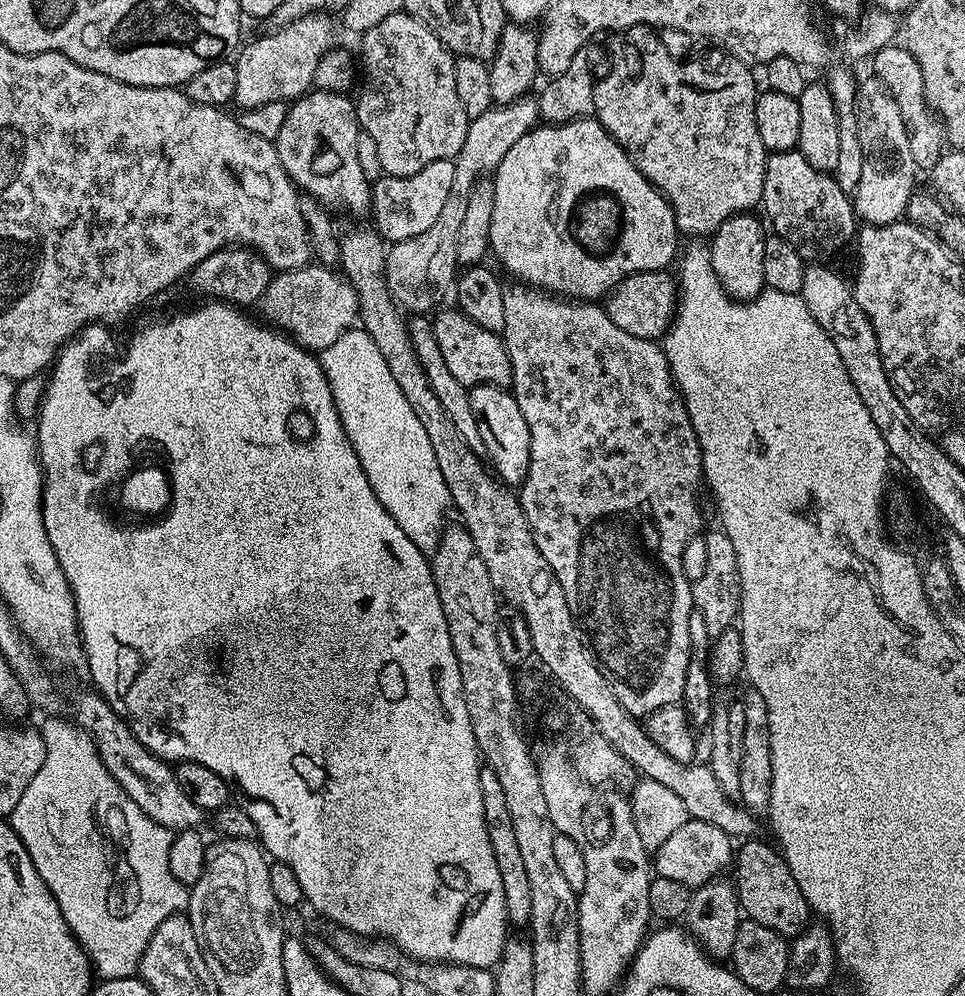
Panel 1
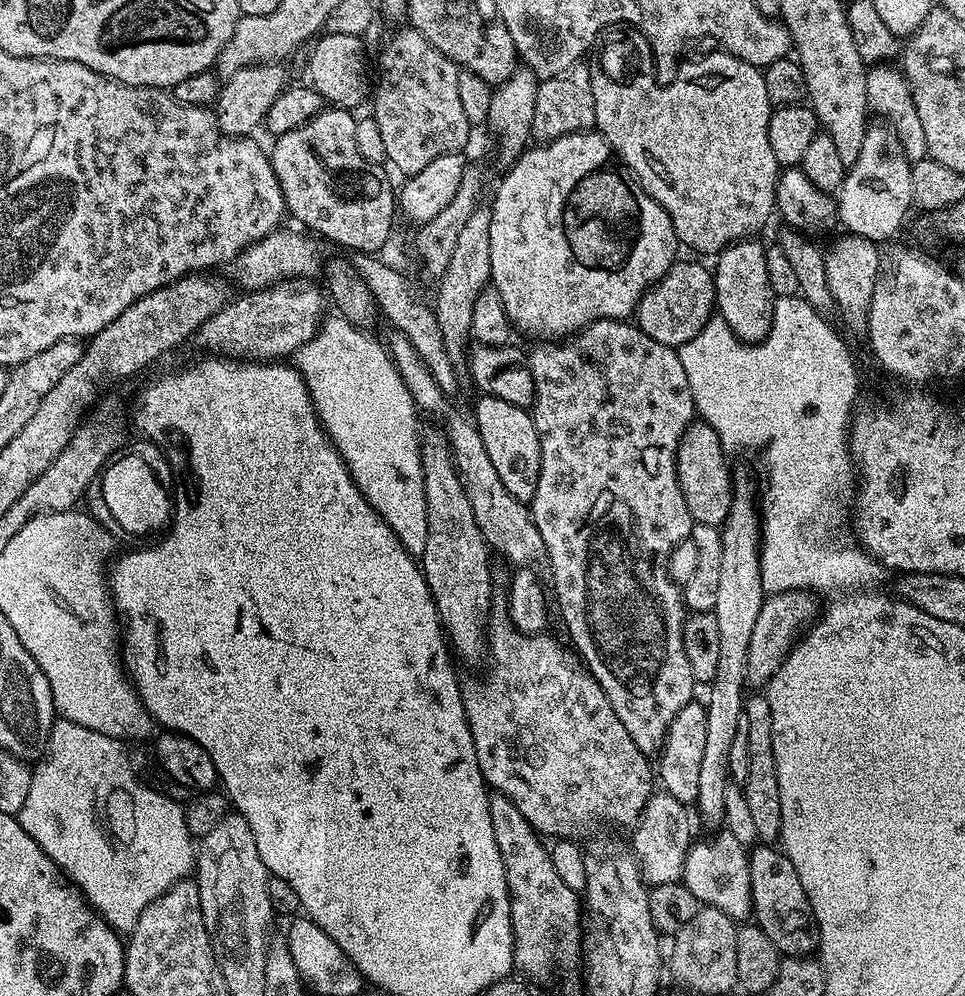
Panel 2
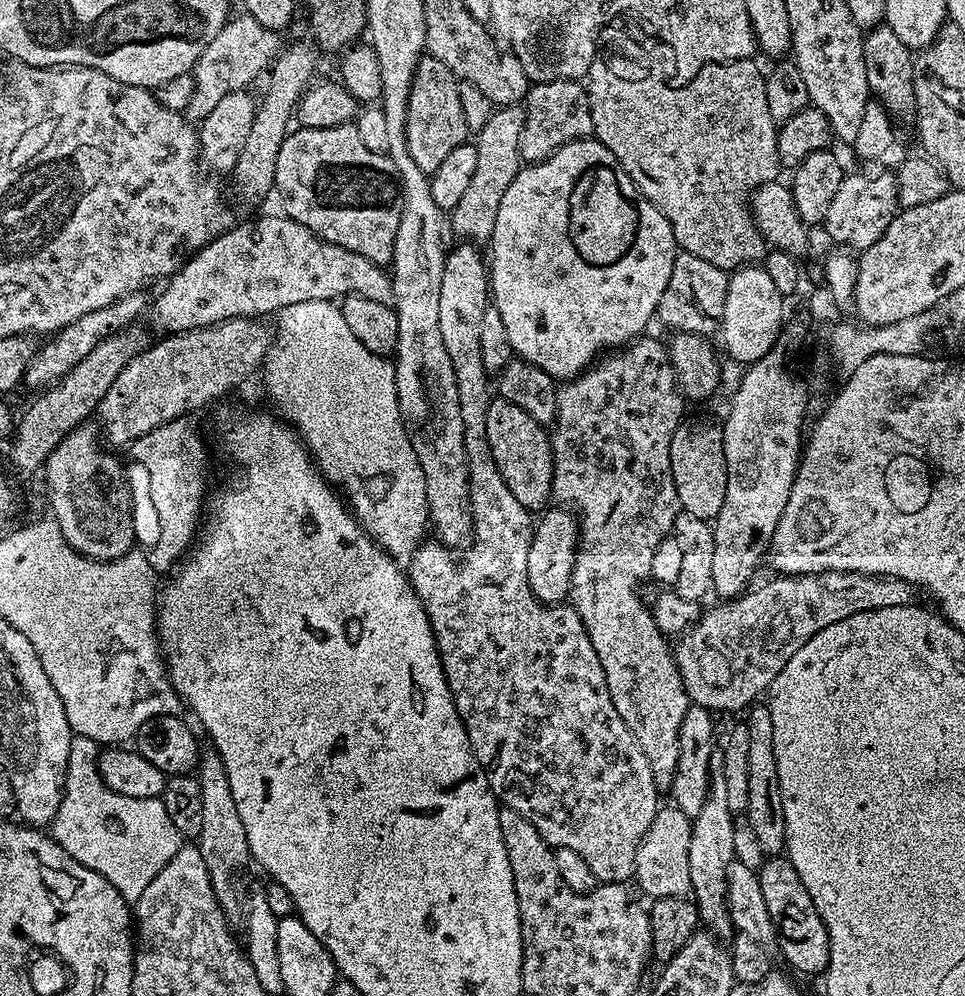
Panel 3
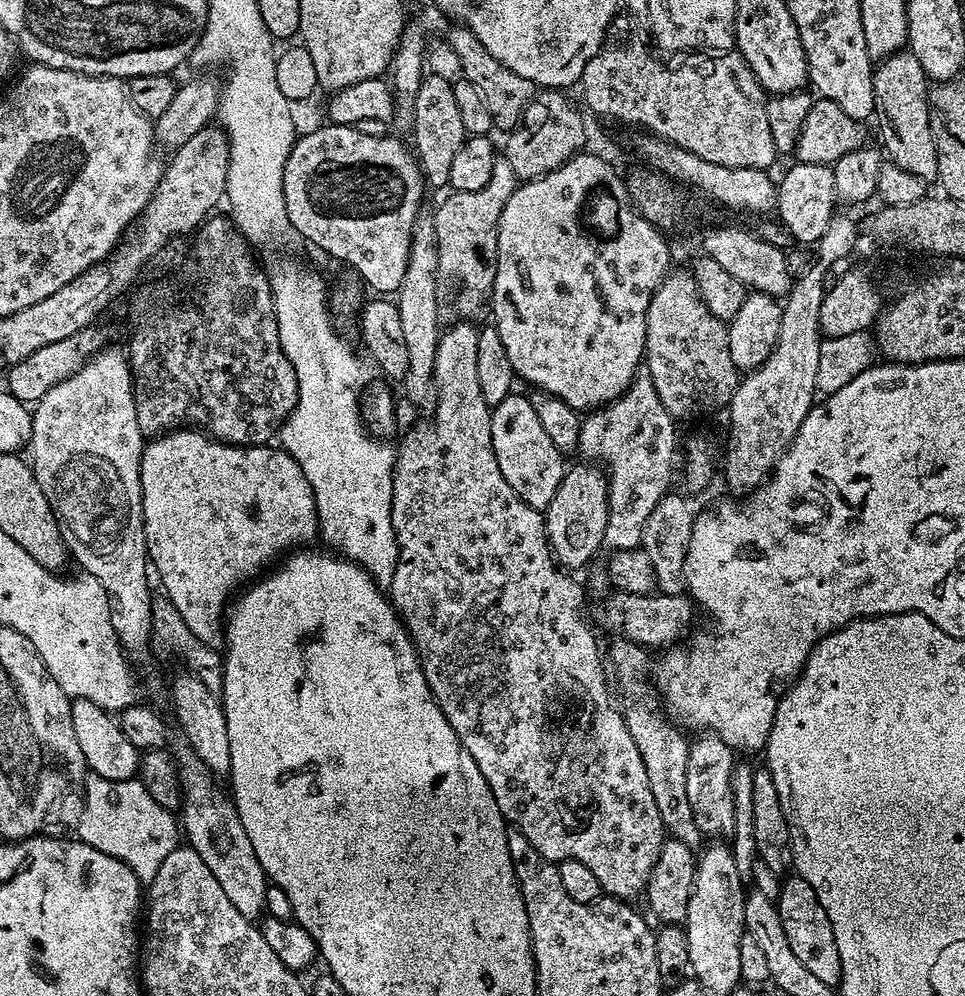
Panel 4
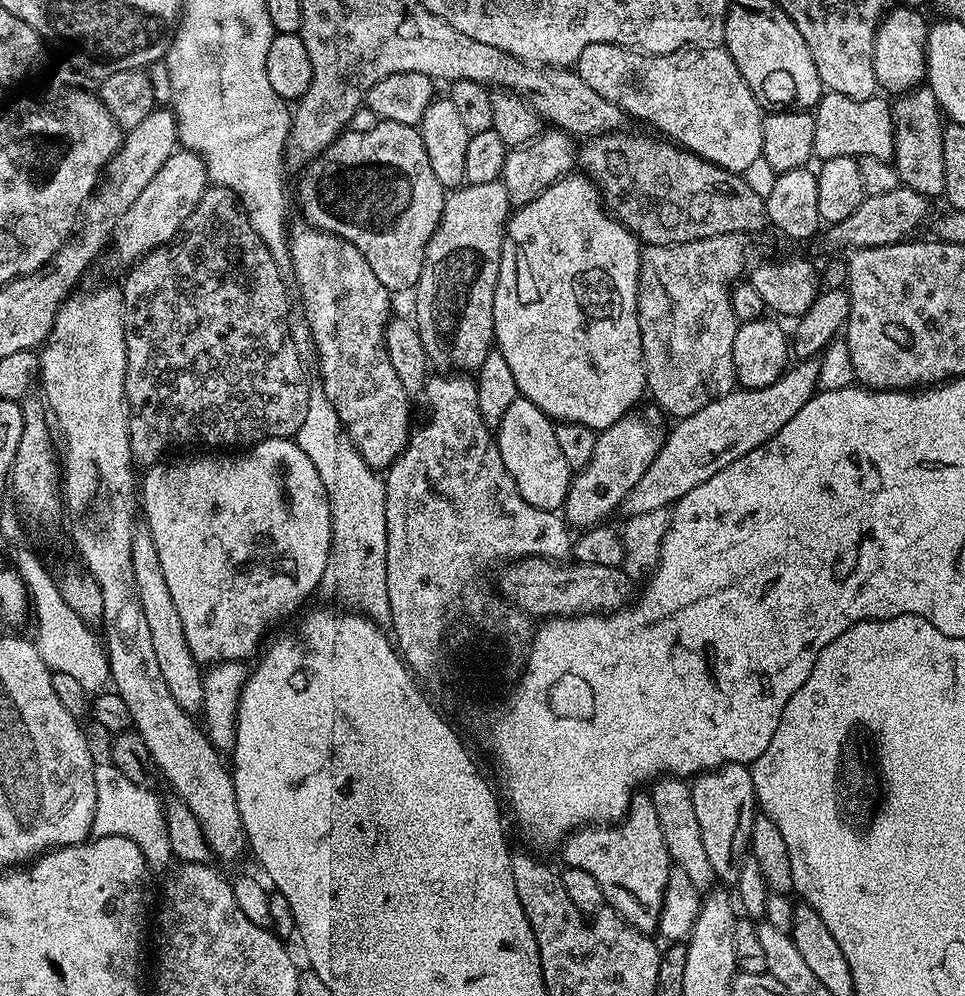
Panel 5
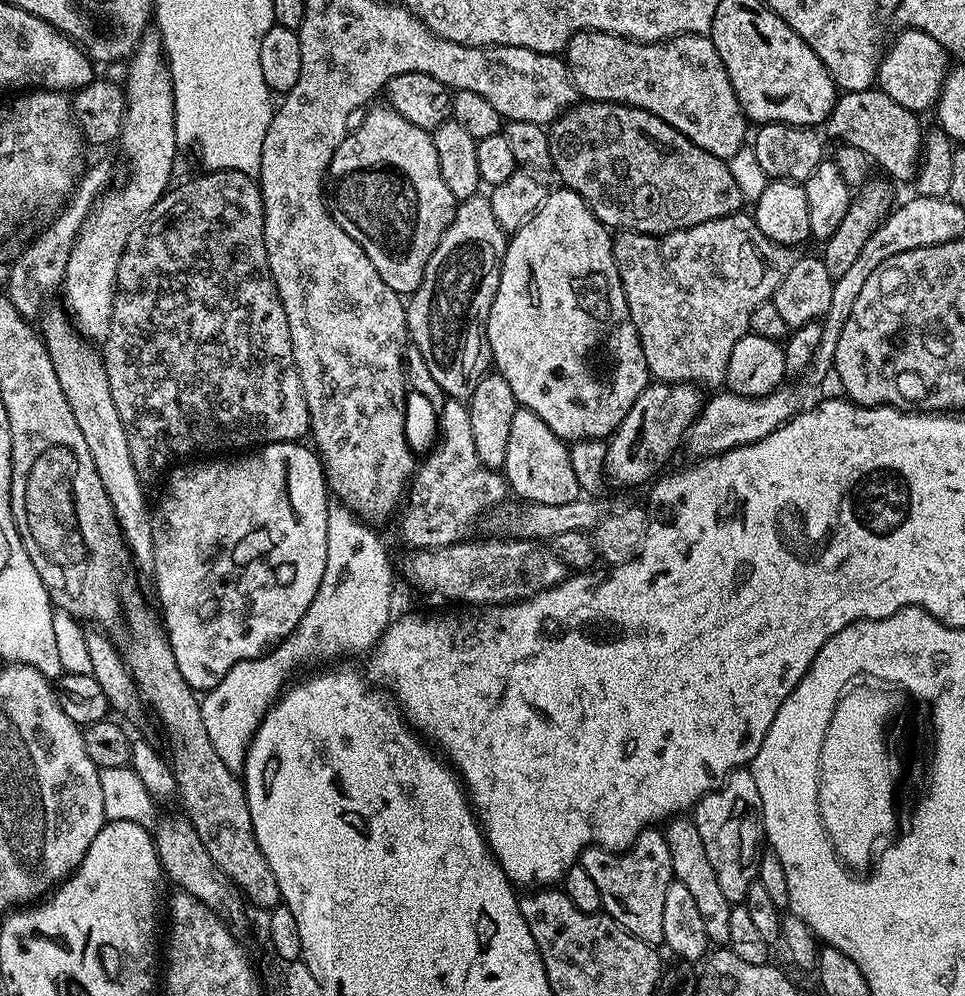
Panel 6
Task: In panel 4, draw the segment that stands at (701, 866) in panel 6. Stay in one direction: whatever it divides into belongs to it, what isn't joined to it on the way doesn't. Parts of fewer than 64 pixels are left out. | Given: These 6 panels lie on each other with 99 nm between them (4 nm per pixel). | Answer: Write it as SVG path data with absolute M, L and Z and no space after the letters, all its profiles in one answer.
M623 638L613 641L612 649L609 652L607 649L606 652L610 661L610 672L611 675L612 672L616 675L616 684L620 687L621 698L624 699L622 715L626 722L626 730L630 730L634 746L638 746L638 754L642 754L642 763L646 765L646 782L650 782L650 791L654 794L654 803L658 805L658 814L662 814L664 831L671 839L682 842L688 848L699 849L702 837L698 830L698 822L694 822L694 810L690 810L690 798L686 794L689 739L685 739L685 733L668 719L657 697L644 689L645 649Z

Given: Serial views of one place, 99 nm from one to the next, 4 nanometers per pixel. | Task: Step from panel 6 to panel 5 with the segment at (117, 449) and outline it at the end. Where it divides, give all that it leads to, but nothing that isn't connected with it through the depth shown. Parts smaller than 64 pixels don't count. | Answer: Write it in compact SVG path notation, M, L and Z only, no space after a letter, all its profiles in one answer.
M137 530L132 534L132 561L134 562L134 580L138 586L138 602L142 602L142 614L146 614L146 626L150 630L150 638L154 645L154 654L158 657L158 670L162 670L162 678L166 678L166 690L174 694L174 702L182 706L190 714L196 714L200 707L205 707L206 697L202 683L202 668L196 663L194 654L190 654L190 646L186 646L186 630L182 630L182 617L174 607L174 597L166 586L166 578L162 575L162 562L158 562L158 550L154 550L154 538L147 530Z

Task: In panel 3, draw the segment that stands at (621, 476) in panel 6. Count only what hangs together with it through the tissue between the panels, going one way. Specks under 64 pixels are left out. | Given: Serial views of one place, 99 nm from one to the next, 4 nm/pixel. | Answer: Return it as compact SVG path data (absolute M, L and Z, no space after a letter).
M549 507L543 513L545 516L541 520L539 517L535 521L534 535L526 558L528 585L541 604L558 604L569 599L572 586L572 571L574 570L574 562L578 551L577 517L571 511L568 513L564 509L567 507L552 507Z

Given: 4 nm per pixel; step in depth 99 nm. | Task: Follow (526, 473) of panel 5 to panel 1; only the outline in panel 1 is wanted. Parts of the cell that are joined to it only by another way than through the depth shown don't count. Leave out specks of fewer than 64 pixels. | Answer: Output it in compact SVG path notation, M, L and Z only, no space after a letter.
M480 384L468 389L468 397L470 407L474 410L474 418L478 421L478 431L482 433L486 460L491 471L505 486L523 484L530 470L530 426L526 426L526 418L522 418L522 410L518 410L515 396L508 388Z

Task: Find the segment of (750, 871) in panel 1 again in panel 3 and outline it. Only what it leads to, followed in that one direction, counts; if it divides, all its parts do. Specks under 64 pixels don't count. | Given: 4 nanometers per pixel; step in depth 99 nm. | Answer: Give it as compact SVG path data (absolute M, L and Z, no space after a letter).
M777 855L764 862L764 865L759 865L758 875L766 906L770 906L770 918L776 927L778 949L793 973L805 972L808 976L819 977L827 970L830 962L830 938L826 922L822 922L822 914L818 914L814 898L810 898L810 890L802 886L798 870L794 870L788 859Z

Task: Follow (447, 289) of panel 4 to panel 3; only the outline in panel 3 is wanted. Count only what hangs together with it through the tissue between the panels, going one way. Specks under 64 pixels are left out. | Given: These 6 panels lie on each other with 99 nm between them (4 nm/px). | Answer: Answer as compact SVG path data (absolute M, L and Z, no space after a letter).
M523 107L496 108L490 122L475 133L474 143L478 150L478 163L474 169L474 179L464 193L458 206L450 209L450 232L464 242L491 241L494 230L494 218L498 218L498 206L502 206L502 198L510 182L520 173L522 161L518 150L518 138L522 138Z

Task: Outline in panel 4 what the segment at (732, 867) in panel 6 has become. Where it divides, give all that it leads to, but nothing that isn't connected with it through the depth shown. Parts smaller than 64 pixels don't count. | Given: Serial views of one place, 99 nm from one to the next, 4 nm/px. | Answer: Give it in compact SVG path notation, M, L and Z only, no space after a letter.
M700 734L688 745L686 762L686 794L690 798L690 810L694 810L694 822L704 838L728 838L734 830L734 796L731 793L731 772L737 757L722 738Z

